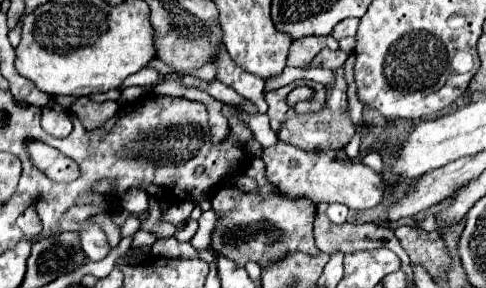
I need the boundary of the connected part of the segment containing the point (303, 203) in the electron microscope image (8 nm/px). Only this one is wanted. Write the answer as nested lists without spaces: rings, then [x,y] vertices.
[[[253,159],[245,173],[255,179],[257,187],[251,193],[241,193],[235,187],[221,187],[213,199],[213,209],[219,215],[217,229],[213,233],[211,249],[223,257],[245,265],[249,259],[255,263],[267,265],[277,261],[287,253],[307,253],[319,255],[319,249],[313,241],[313,219],[315,219],[315,203],[309,199],[289,199],[283,197],[265,177],[263,159]]]

